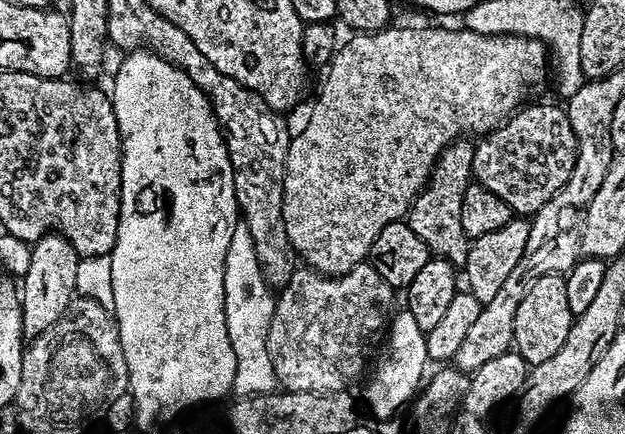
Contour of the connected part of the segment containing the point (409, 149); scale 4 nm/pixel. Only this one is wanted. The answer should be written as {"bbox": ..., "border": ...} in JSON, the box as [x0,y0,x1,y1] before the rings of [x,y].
{"bbox":[283,26,548,276],"border":[[[387,26],[381,32],[368,32],[365,34],[351,35],[351,40],[341,45],[335,51],[334,57],[330,59],[328,67],[325,69],[326,81],[322,84],[322,89],[318,92],[318,101],[314,104],[314,109],[310,112],[310,117],[306,120],[306,125],[302,128],[302,133],[295,135],[291,139],[288,146],[288,158],[286,159],[286,169],[284,170],[283,180],[283,212],[284,212],[284,225],[288,232],[288,239],[292,246],[295,248],[297,255],[309,267],[313,268],[316,272],[321,272],[324,276],[343,276],[345,272],[351,272],[357,264],[363,263],[369,257],[372,250],[372,242],[376,242],[376,238],[380,234],[380,230],[384,230],[384,226],[388,226],[392,222],[403,219],[409,213],[410,208],[414,204],[414,199],[422,193],[422,189],[426,187],[427,182],[430,181],[430,173],[434,171],[434,164],[438,160],[439,154],[444,151],[449,144],[454,140],[461,140],[463,138],[481,138],[487,132],[495,132],[501,124],[510,119],[515,112],[518,111],[520,105],[527,99],[526,95],[529,94],[530,88],[538,88],[546,80],[546,56],[548,60],[548,49],[541,40],[535,40],[529,34],[519,34],[516,36],[490,36],[485,30],[478,30],[478,32],[457,32],[454,28],[394,28],[395,26]]]}

